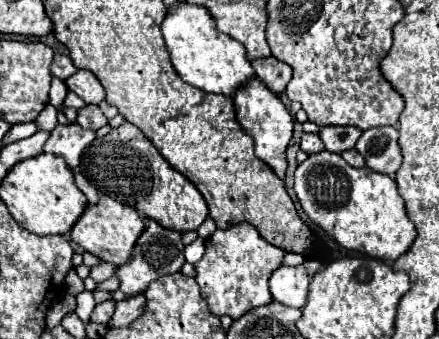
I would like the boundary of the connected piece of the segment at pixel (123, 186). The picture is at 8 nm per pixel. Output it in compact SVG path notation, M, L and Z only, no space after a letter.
M128 121L112 129L106 137L96 139L82 153L80 173L114 201L134 207L166 229L180 233L194 231L208 217L208 207L200 191L182 173L172 169L144 133Z

